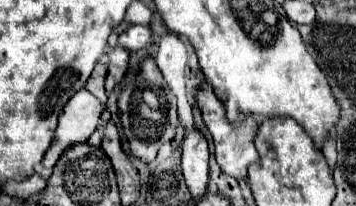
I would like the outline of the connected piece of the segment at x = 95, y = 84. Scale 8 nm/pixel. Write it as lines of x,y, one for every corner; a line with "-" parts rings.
104,55
104,57
96,63
96,67
94,67
90,79
86,81
86,89
88,89
92,95
96,95
96,97
102,101
102,105
106,105
106,99
108,99
108,97
106,97
106,89
104,89
106,71
108,71
108,57

